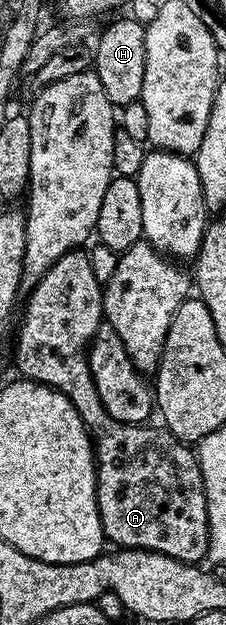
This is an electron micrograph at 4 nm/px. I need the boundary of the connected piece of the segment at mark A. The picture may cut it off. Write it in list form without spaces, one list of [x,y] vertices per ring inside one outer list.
[[[84,250],[75,252],[67,252],[62,258],[58,258],[58,262],[54,262],[54,266],[50,266],[50,270],[46,270],[46,274],[37,282],[34,287],[27,293],[28,301],[24,304],[24,321],[20,324],[20,329],[16,332],[16,368],[21,377],[26,380],[37,380],[39,384],[45,384],[54,389],[55,392],[63,394],[69,402],[74,406],[74,410],[78,410],[78,414],[82,418],[84,427],[89,433],[94,434],[94,451],[96,453],[96,501],[98,502],[98,514],[102,522],[102,530],[105,537],[109,541],[112,540],[117,549],[121,548],[141,548],[142,550],[150,550],[158,554],[166,554],[170,558],[178,558],[187,564],[200,564],[207,557],[208,543],[210,542],[210,530],[208,529],[208,503],[206,502],[206,490],[202,482],[202,470],[200,469],[200,458],[195,451],[192,452],[185,441],[173,436],[167,428],[157,426],[157,428],[148,428],[144,424],[123,424],[114,418],[110,418],[110,414],[106,414],[106,406],[102,406],[102,398],[98,398],[98,386],[94,386],[94,378],[90,374],[90,366],[88,365],[88,353],[86,351],[89,344],[92,343],[94,334],[99,330],[101,324],[105,323],[104,318],[104,293],[102,285],[98,279],[94,278],[94,271],[91,265],[89,253]]]

